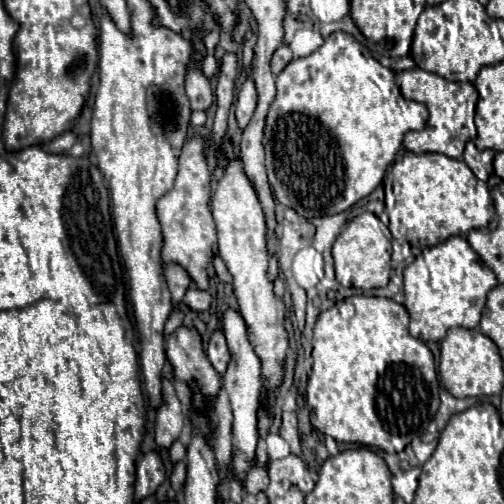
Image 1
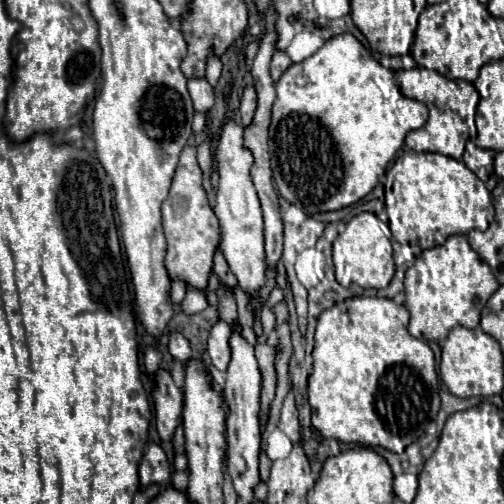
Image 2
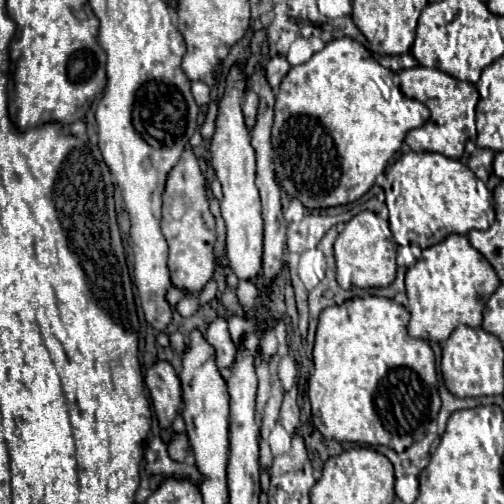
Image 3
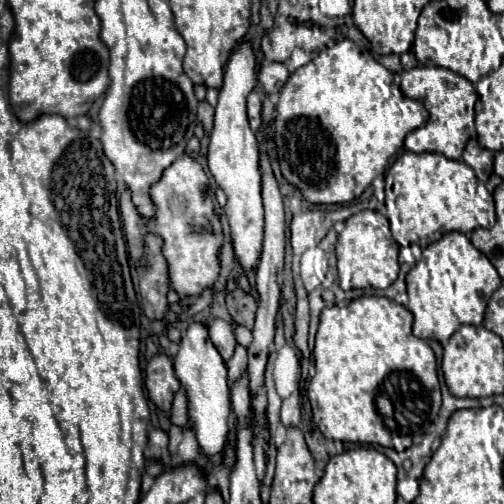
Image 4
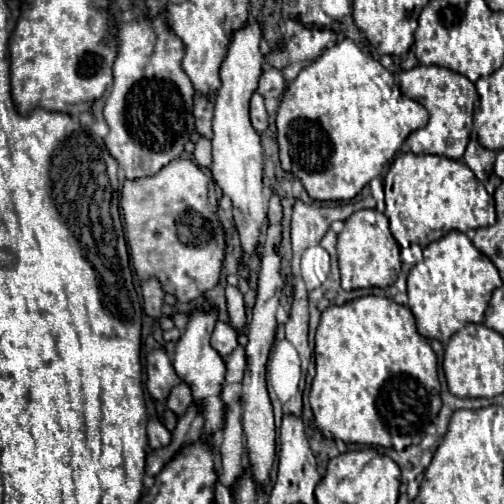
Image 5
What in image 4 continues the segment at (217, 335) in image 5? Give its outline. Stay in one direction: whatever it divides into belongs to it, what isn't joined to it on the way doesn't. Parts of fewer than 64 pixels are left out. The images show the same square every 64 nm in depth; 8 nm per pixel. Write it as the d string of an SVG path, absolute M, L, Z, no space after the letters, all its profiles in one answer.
M216 318L216 320L208 326L208 334L210 334L212 344L214 344L216 350L220 352L222 360L228 362L228 360L232 358L232 354L234 354L234 348L236 348L236 338L234 338L232 326L230 326L226 320Z

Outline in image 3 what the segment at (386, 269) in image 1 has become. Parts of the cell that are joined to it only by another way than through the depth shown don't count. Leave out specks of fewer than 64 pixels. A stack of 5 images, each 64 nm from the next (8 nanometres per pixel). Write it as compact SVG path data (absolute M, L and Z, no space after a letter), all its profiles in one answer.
M362 211L344 223L334 242L334 258L336 278L344 290L348 290L350 286L384 288L396 278L396 246L389 223L380 217L380 211Z

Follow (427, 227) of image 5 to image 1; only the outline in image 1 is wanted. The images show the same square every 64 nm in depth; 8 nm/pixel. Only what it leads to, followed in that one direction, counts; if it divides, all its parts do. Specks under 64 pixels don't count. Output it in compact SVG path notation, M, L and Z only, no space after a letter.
M406 152L402 160L396 161L383 179L385 194L385 212L388 214L388 228L396 240L404 240L404 244L420 246L420 248L436 246L444 242L450 236L466 234L468 230L484 229L490 224L494 216L492 196L486 182L476 180L472 170L466 166L466 162L448 158L444 154L414 154Z

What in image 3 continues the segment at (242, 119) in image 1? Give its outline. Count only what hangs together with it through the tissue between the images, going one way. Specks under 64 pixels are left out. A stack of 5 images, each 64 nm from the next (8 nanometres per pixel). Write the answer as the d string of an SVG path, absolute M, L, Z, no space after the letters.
M248 88L244 94L244 102L242 102L242 114L244 114L244 122L248 128L252 128L256 122L256 110L258 110L258 94Z

